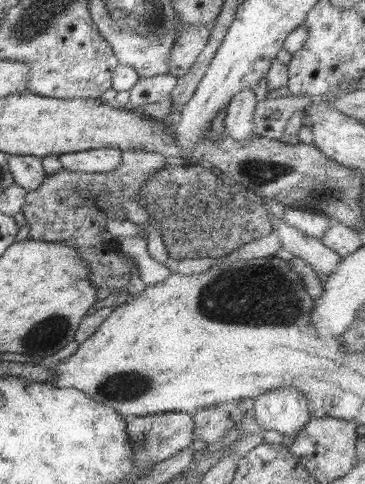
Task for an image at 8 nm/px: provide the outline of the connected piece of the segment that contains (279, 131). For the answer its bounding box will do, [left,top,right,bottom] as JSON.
[254,95,310,140]

